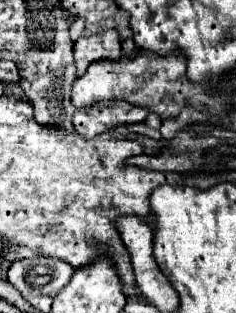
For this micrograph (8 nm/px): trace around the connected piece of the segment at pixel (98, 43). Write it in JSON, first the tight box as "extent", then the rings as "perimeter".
{"extent":[74,31,120,77],"perimeter":[[[102,31],[94,35],[84,35],[74,45],[74,61],[78,67],[78,77],[88,69],[90,63],[98,59],[120,59],[120,35],[118,31]]]}

